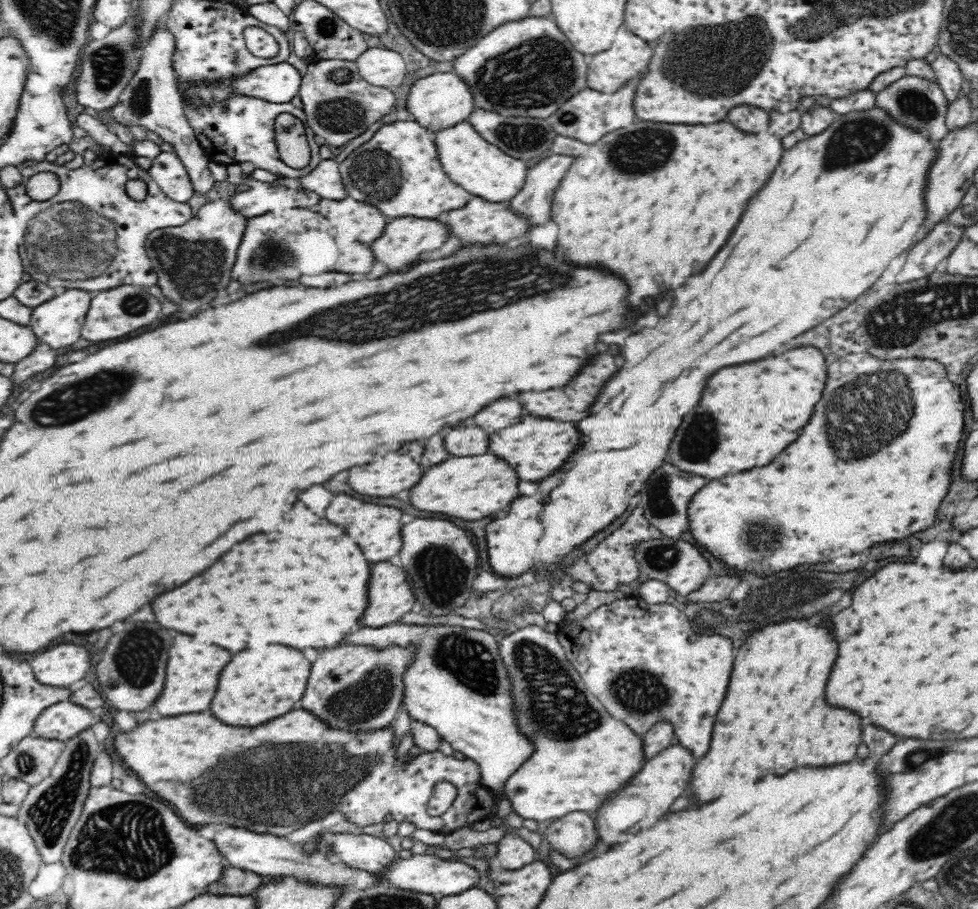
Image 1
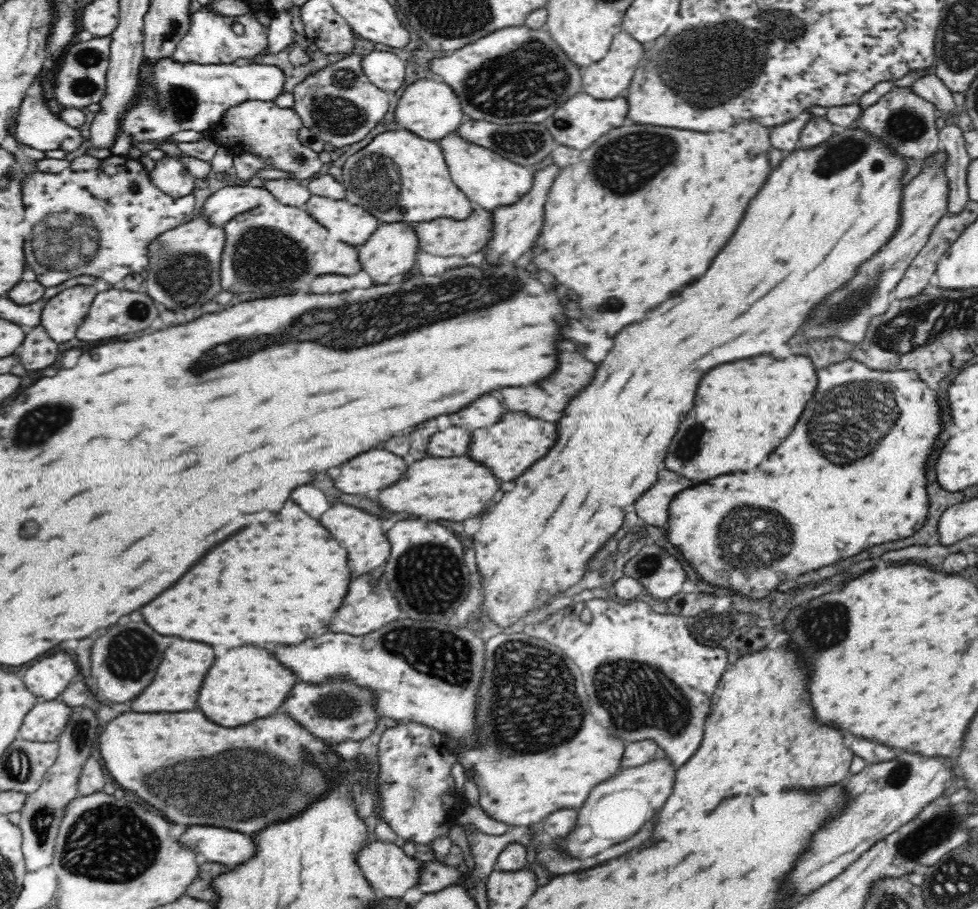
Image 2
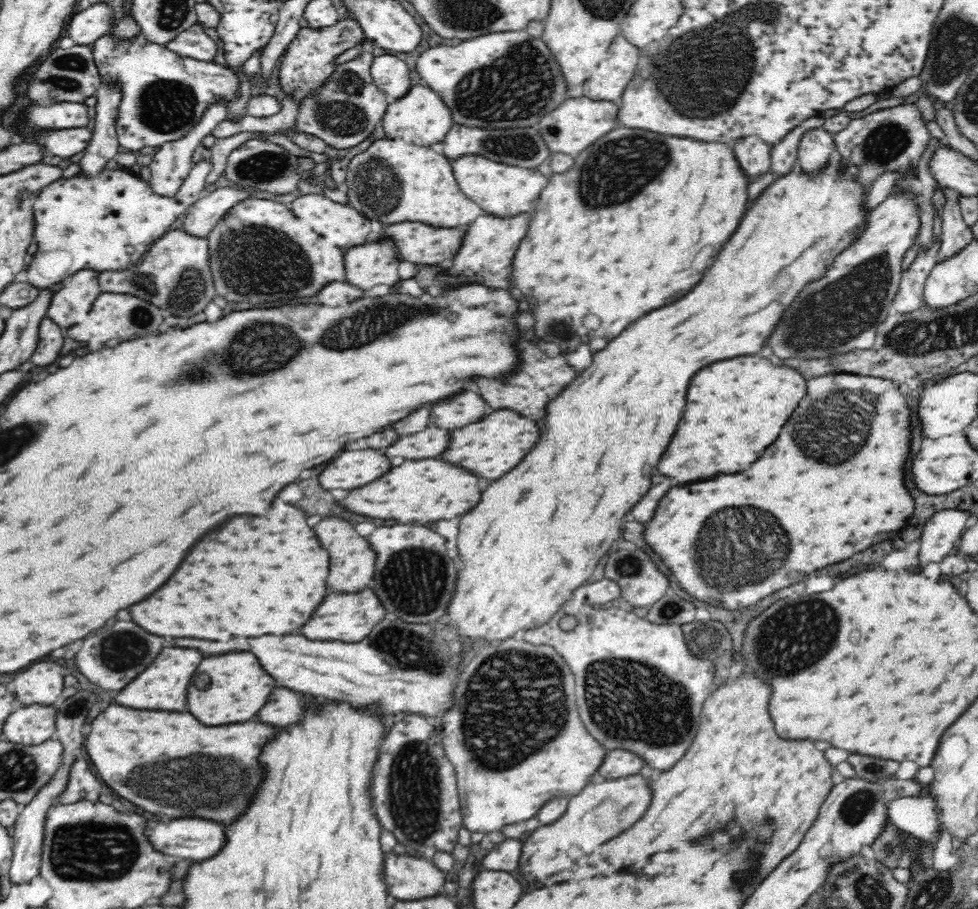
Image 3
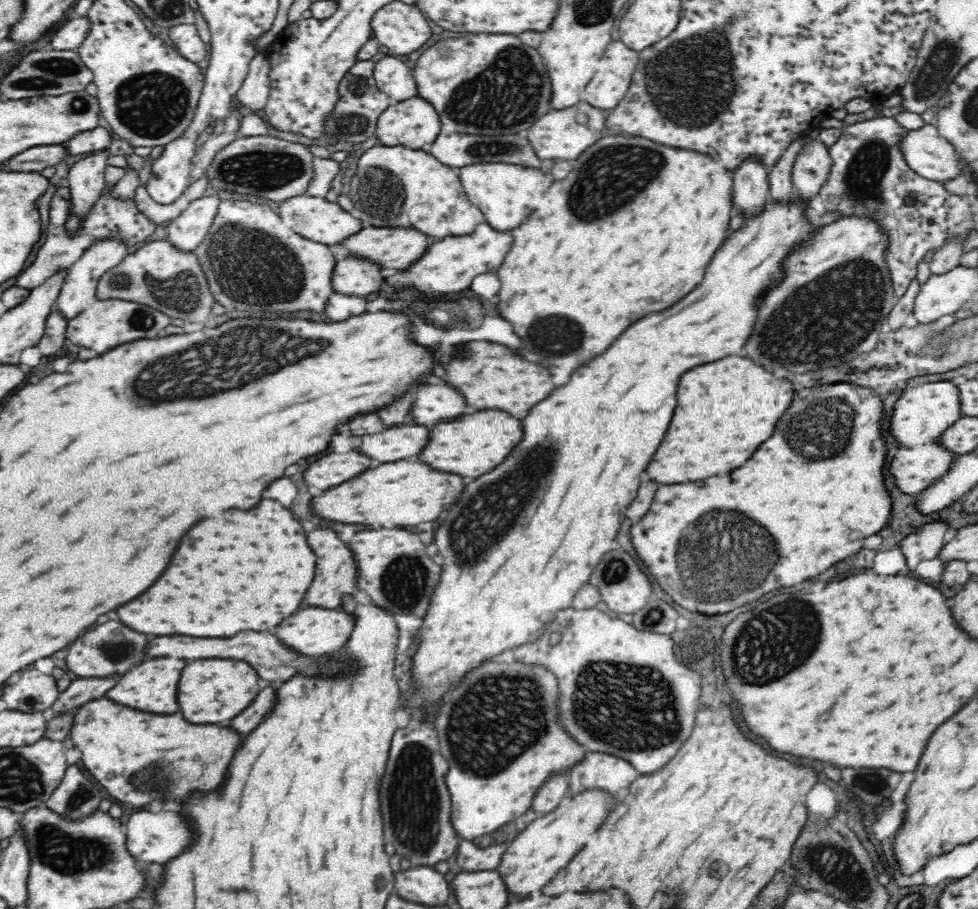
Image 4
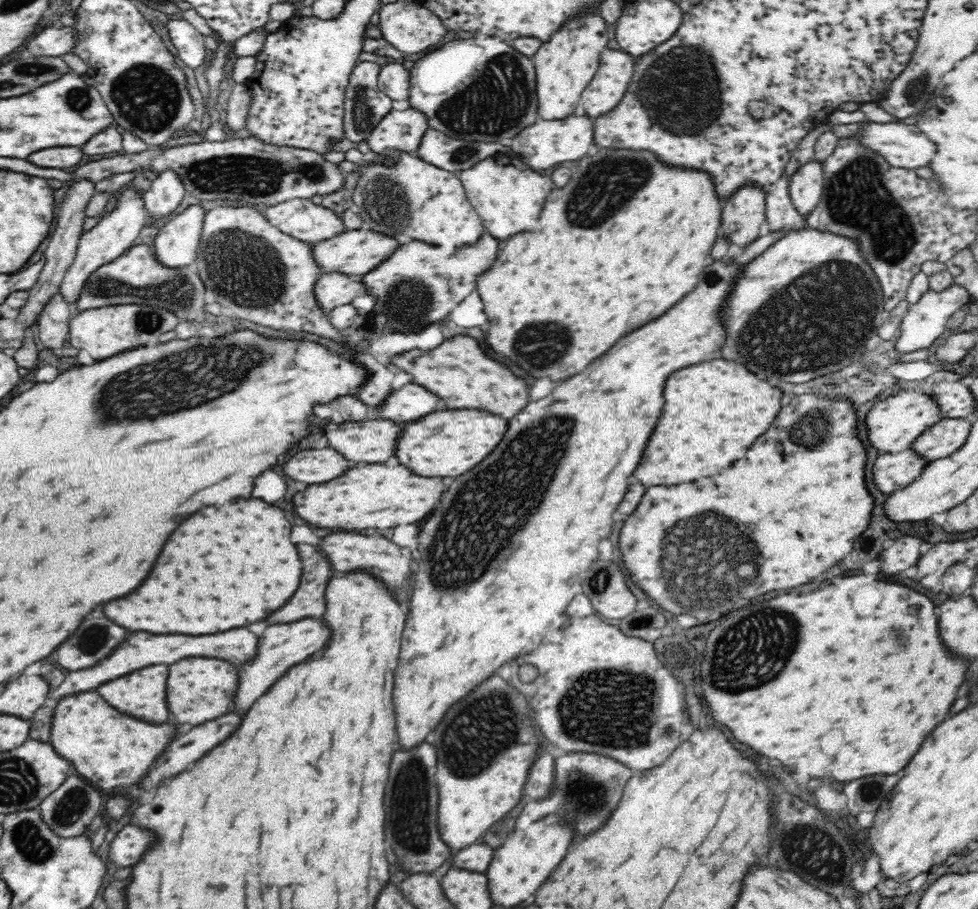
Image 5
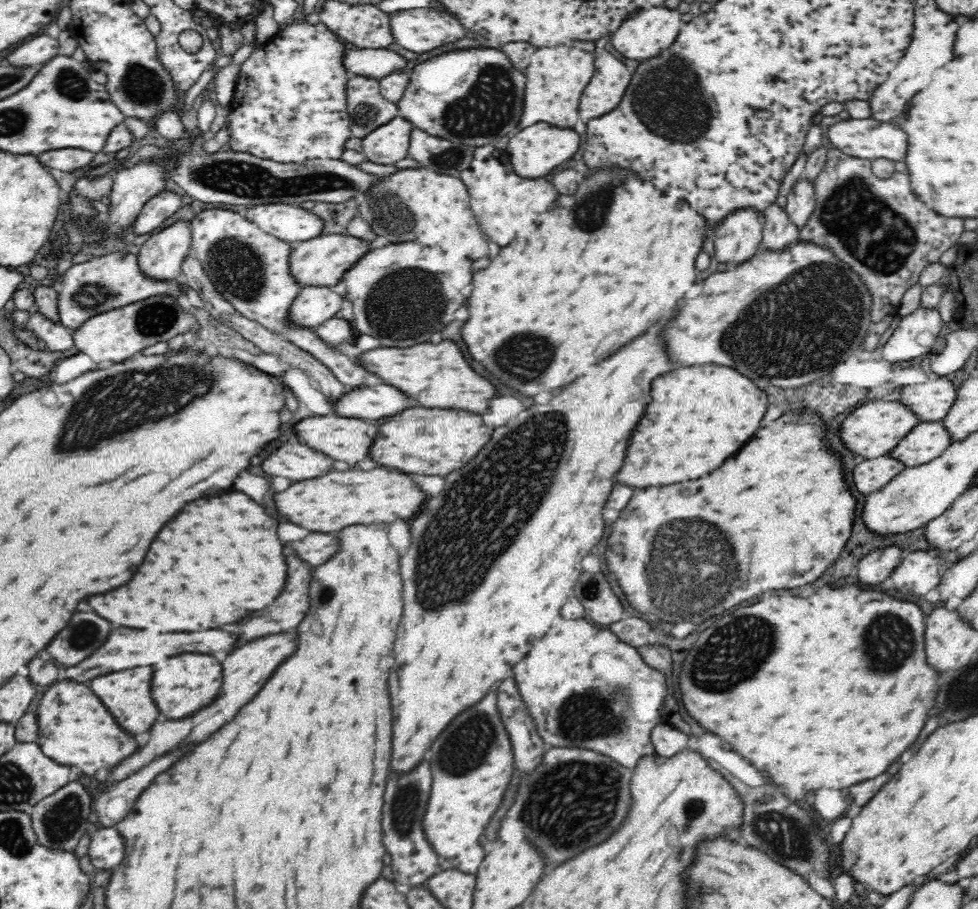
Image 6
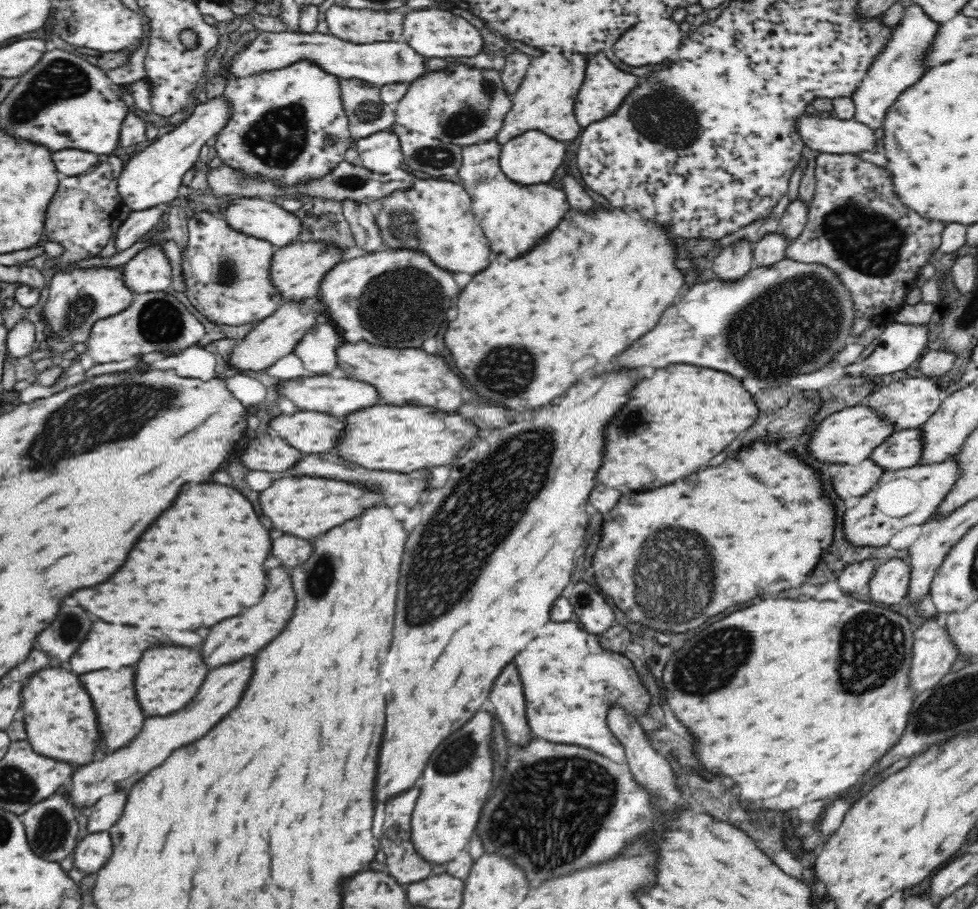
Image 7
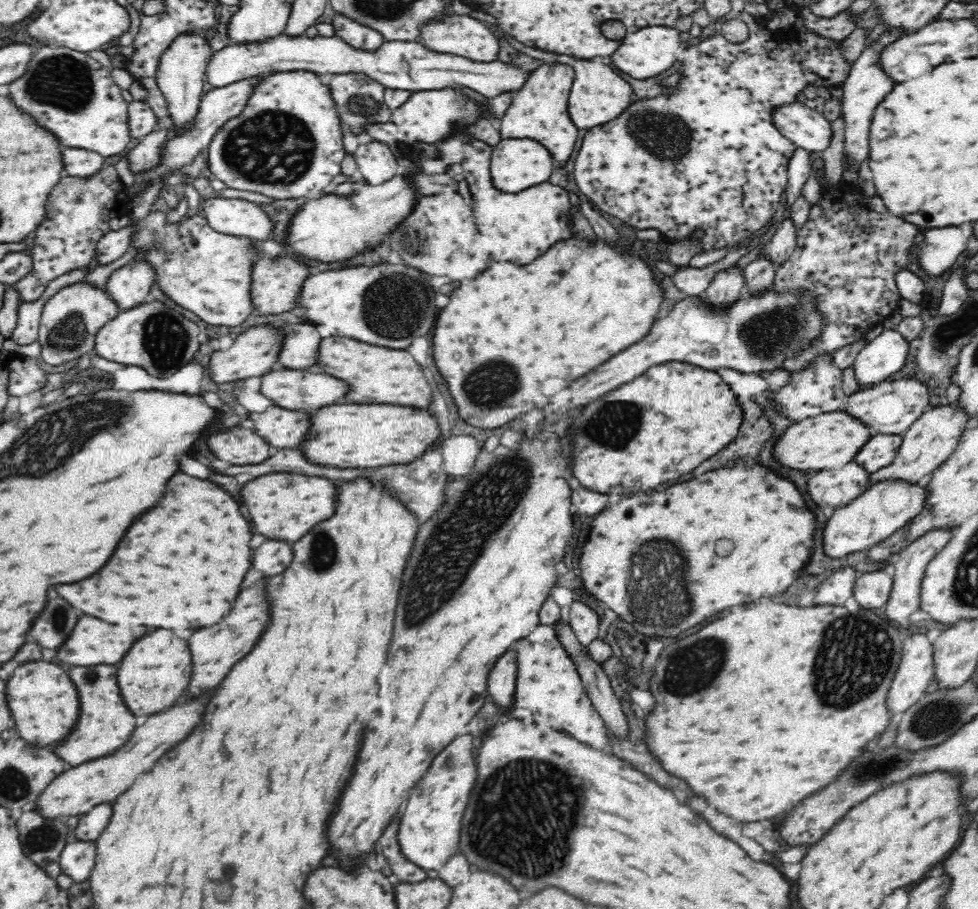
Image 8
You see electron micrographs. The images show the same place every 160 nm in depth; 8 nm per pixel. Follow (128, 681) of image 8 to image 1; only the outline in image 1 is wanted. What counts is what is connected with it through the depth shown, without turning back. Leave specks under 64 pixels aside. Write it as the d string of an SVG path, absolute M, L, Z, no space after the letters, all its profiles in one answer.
M266 646L266 650L236 652L230 658L230 664L226 664L226 668L220 672L220 682L218 682L214 700L210 704L212 714L218 720L222 720L224 724L230 724L230 726L256 726L256 724L264 724L264 722L268 722L268 720L272 720L276 716L282 716L282 714L290 712L294 706L298 705L298 692L300 692L300 698L302 698L308 674L310 674L310 662L302 656L302 652L298 652L294 648Z

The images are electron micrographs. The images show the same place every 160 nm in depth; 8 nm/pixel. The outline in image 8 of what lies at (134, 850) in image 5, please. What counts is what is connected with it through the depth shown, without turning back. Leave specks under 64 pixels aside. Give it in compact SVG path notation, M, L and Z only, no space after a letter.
M75 841L64 846L58 858L60 872L72 878L74 883L89 880L96 857L95 845L88 841Z

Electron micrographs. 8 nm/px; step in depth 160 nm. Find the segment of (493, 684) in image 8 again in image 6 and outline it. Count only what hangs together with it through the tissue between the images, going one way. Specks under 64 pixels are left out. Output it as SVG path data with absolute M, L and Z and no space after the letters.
M506 678L498 686L498 710L506 726L508 739L512 742L514 762L518 770L526 774L532 772L540 764L542 752L547 750L548 746L538 736L536 726L526 710L526 704L520 698L514 678Z

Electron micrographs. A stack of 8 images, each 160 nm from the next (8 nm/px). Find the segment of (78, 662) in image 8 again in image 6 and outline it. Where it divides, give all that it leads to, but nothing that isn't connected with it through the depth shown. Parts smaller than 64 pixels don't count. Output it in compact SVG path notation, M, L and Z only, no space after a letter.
M114 628L110 632L110 636L106 638L106 642L92 654L88 656L84 662L72 666L66 670L66 676L70 680L78 680L78 682L86 682L92 680L96 676L102 674L110 674L116 670L128 670L128 668L136 668L136 666L150 666L156 664L168 656L178 654L180 650L186 652L202 652L202 654L212 654L216 650L222 652L232 652L236 648L236 640L232 634L222 632L222 630L204 630L204 632L188 632L188 634L152 634L148 630L134 630L134 628Z

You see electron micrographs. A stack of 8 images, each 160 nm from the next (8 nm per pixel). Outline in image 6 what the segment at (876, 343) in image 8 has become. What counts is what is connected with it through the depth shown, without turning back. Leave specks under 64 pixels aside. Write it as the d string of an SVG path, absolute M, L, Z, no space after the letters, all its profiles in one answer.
M918 308L910 316L902 317L900 324L882 348L882 358L893 365L930 353L942 324L936 309Z

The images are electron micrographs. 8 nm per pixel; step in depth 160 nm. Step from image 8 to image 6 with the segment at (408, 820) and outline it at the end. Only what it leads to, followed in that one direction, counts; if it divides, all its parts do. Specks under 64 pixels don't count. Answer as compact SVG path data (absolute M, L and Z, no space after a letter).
M490 692L480 704L462 712L430 746L424 761L430 765L433 782L422 831L437 856L452 859L478 842L512 778L514 754L496 708L496 694Z

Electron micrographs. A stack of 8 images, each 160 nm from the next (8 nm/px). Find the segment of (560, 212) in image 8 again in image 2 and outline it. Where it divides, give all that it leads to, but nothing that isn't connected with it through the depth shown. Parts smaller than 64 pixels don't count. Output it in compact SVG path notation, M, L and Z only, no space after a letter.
M456 132L450 133L441 140L441 149L454 184L472 203L486 211L512 206L532 188L535 174L530 172L528 167L506 160L490 149L474 145L462 139Z

